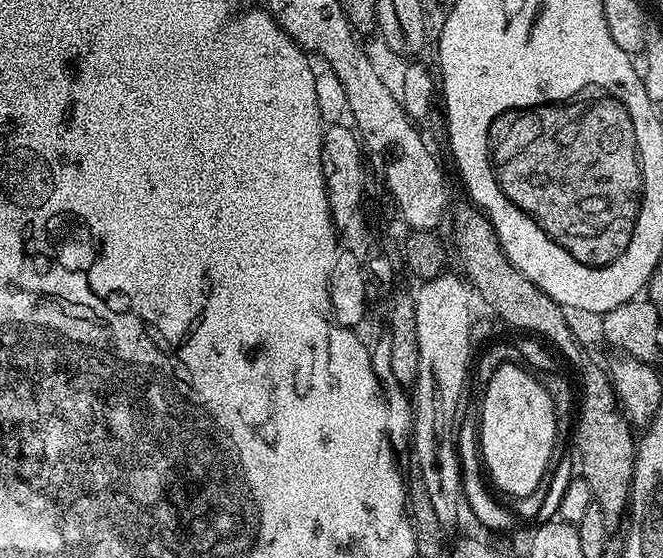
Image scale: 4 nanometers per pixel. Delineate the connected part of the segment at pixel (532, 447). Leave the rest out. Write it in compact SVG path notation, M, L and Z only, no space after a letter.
M516 362L498 366L488 384L483 385L484 401L478 411L480 455L486 458L486 466L492 467L493 485L497 489L500 487L508 498L530 494L542 478L549 475L554 460L552 451L556 448L556 406L550 402L550 394L543 383L528 374L529 369Z

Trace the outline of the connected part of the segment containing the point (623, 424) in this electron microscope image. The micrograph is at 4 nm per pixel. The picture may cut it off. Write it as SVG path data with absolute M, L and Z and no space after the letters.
M588 368L584 372L584 389L578 392L578 412L580 417L576 420L576 448L580 456L578 458L578 472L584 481L590 486L594 503L602 510L604 520L609 526L616 526L620 515L627 513L630 508L630 497L632 494L632 475L636 465L636 449L638 447L637 437L634 429L624 417L620 403L616 397L616 391L612 385L611 375L600 368Z

